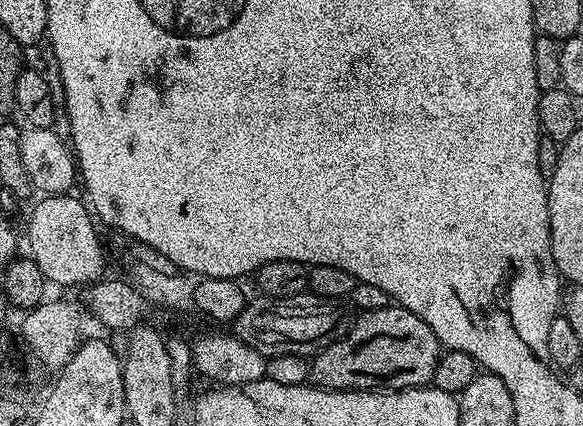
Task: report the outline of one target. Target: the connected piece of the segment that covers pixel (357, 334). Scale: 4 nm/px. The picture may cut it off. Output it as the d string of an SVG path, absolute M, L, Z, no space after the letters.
M391 304L379 310L359 313L344 337L313 355L309 381L323 390L412 390L416 386L427 385L433 379L439 357L440 343L432 328L428 328L420 316L400 305Z

